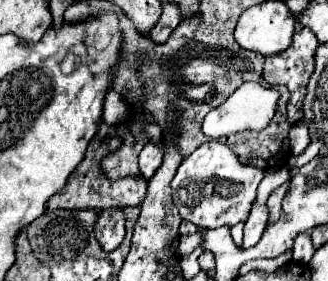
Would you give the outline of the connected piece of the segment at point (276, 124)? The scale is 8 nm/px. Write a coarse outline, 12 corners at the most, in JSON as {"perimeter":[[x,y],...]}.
{"perimeter":[[281,91],[267,129],[223,143],[255,167],[285,165],[289,149],[287,103]]}

